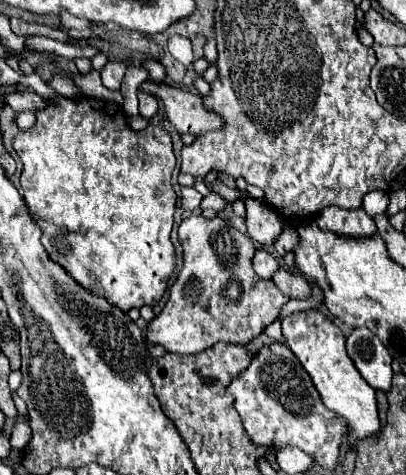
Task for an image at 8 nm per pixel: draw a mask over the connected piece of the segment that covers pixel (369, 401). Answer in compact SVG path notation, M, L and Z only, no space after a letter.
M312 309L286 317L282 321L282 335L286 339L286 345L312 377L324 405L348 421L348 443L354 447L356 439L376 435L380 431L380 421L374 389L360 377L358 369L352 365L352 359L344 349L344 333L322 311Z

